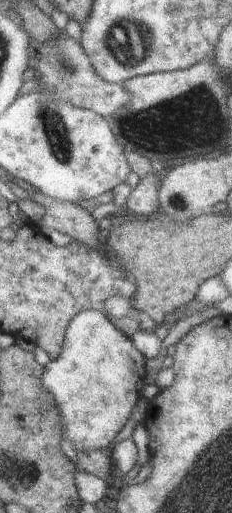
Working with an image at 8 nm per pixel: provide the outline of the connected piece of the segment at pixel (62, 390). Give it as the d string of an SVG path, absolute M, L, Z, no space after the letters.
M90 309L82 310L69 321L60 355L43 366L41 384L57 407L61 419L61 435L65 433L76 450L96 450L112 447L112 441L126 425L132 409L140 399L146 375L146 359L134 347L131 338L114 326L110 318L99 309Z

